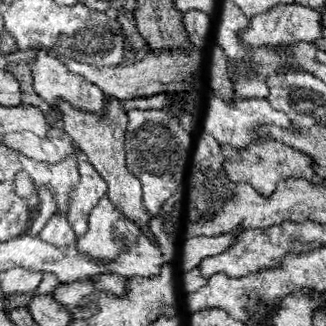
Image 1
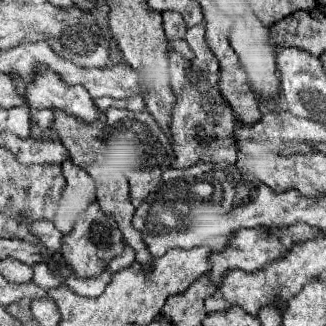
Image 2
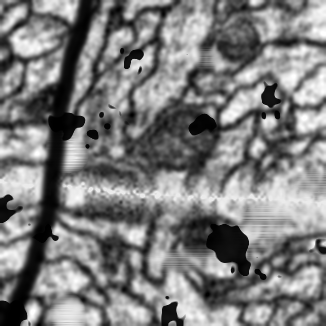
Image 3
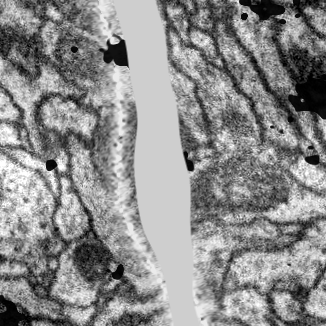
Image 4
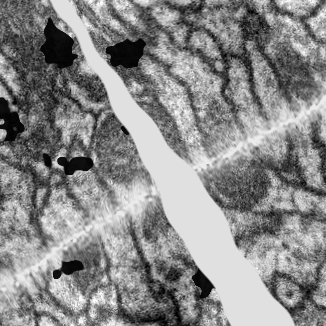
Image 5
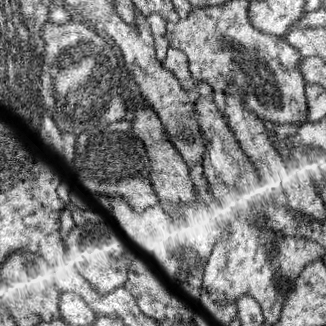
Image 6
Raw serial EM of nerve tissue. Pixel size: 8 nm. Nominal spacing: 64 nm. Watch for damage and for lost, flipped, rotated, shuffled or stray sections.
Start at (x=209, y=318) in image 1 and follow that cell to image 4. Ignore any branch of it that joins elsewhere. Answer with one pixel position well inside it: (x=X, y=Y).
(x=247, y=306)

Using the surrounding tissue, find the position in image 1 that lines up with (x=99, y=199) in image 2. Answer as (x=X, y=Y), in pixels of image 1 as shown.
(x=111, y=201)

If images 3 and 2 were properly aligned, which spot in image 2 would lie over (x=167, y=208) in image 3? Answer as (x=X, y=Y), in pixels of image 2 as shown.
(x=132, y=216)

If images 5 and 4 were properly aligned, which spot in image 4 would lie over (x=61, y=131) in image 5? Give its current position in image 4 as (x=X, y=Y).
(x=63, y=131)

